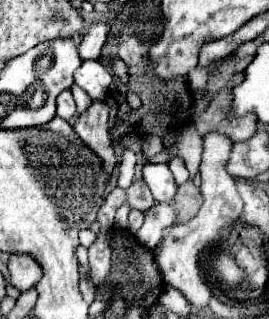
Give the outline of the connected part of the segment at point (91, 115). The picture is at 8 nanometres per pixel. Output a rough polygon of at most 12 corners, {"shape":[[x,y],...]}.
{"shape":[[93,102],[75,120],[75,134],[101,158],[117,166],[109,134],[109,106]]}

